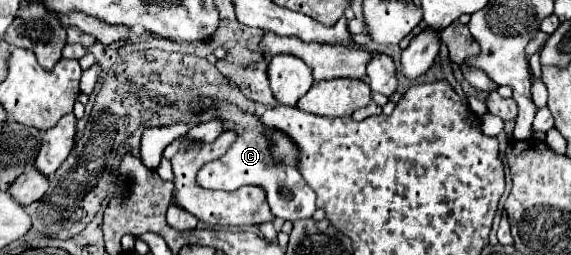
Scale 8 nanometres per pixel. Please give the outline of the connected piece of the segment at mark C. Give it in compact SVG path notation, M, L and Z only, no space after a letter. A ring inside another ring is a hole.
M201 98L189 102L189 112L191 114L209 114L211 118L221 120L223 130L231 130L237 134L235 142L229 146L227 154L221 158L207 162L199 174L197 174L197 184L203 190L215 190L215 192L235 192L241 188L241 184L251 184L263 188L267 194L267 204L271 206L271 214L281 220L299 220L299 218L311 218L315 208L315 192L303 182L299 172L291 166L285 166L281 162L275 164L271 158L271 142L267 136L267 128L259 122L257 114L243 112L241 108L229 104L229 102L219 102L213 98Z

